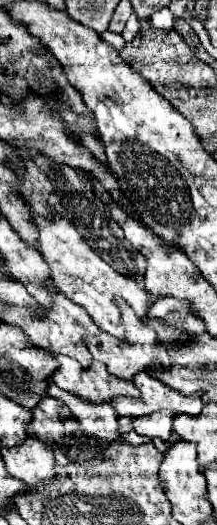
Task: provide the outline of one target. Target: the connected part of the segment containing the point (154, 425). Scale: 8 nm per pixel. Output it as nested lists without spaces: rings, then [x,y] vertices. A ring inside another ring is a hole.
[[[154,411],[152,415],[138,417],[134,421],[134,431],[138,435],[146,435],[150,439],[160,437],[162,441],[168,441],[172,435],[172,421],[174,421],[174,417],[170,417],[162,411]]]

